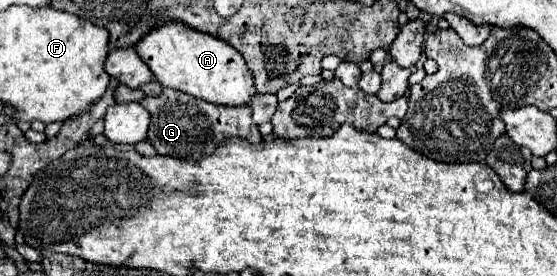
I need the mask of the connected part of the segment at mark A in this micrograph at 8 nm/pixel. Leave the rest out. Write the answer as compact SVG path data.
M168 20L162 26L156 26L146 34L146 38L138 40L134 50L162 86L192 94L200 100L224 106L242 106L250 104L250 98L256 94L254 78L236 48L212 34L194 30L180 20Z

